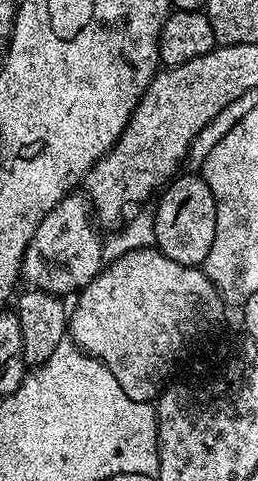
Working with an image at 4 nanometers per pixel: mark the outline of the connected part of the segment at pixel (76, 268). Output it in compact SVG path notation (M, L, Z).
M85 194L65 195L56 209L52 209L52 213L48 213L48 217L36 225L36 233L32 233L32 241L28 241L28 249L22 258L21 278L27 279L31 288L50 291L59 297L73 296L87 287L104 266L104 239L101 234L98 236L94 223L94 209Z

